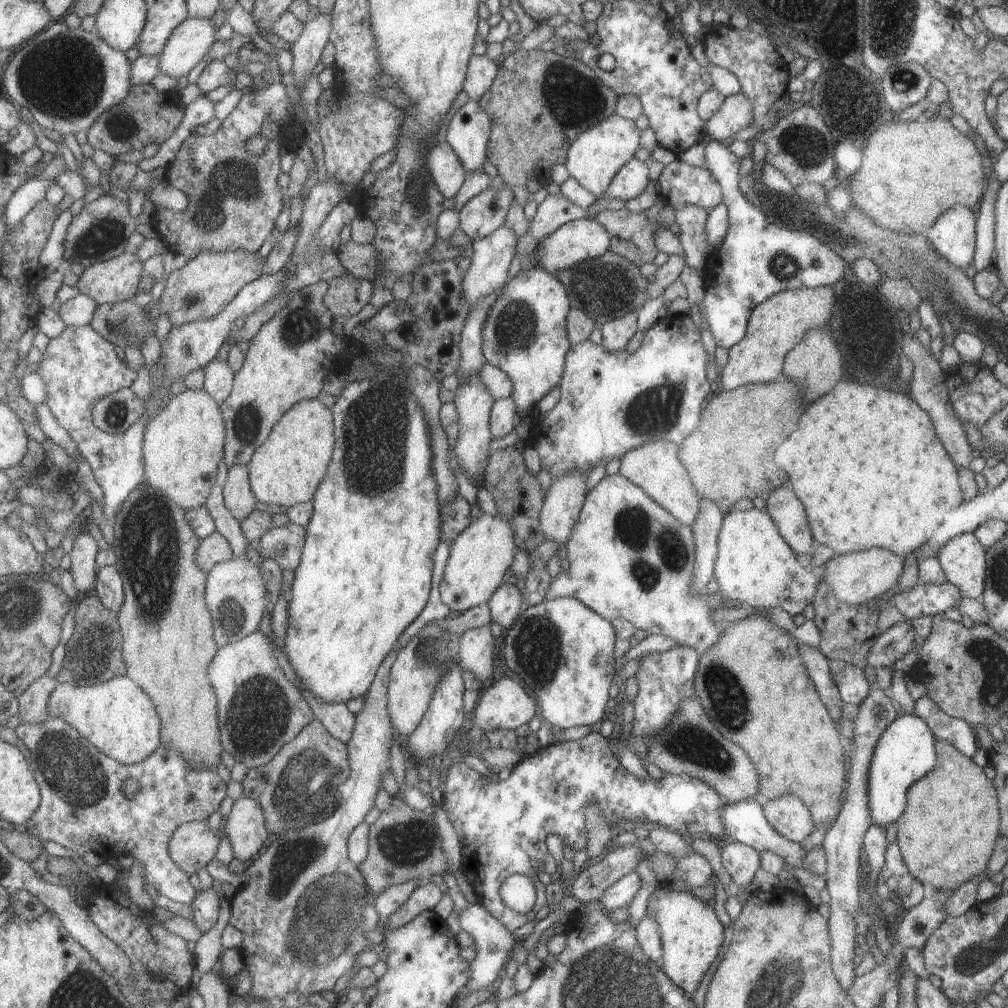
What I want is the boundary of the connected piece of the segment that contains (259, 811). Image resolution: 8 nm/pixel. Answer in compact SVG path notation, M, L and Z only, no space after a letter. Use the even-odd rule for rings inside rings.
M254 797L238 799L224 829L234 848L235 857L246 863L262 852L274 836L269 828L265 806Z

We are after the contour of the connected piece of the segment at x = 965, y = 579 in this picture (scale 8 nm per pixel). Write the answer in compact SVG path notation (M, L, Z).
M974 533L952 538L937 553L945 578L964 596L979 599L985 590L986 548Z

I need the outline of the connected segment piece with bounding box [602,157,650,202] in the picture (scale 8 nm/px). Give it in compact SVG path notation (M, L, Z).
M634 157L618 172L602 198L622 199L625 202L644 193L650 182L650 170L645 162Z

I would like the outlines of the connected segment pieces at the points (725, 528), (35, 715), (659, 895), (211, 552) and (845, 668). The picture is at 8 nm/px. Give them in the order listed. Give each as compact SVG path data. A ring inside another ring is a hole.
M750 508L726 514L718 536L718 553L714 577L724 599L739 600L744 606L768 609L779 607L793 618L802 615L815 600L822 568L802 568L792 548L780 535L766 509Z
M46 674L20 698L21 709L19 718L22 723L42 723L48 720L50 700L61 683L58 678Z
M666 886L658 889L649 900L647 915L651 915L658 922L661 931L663 949L661 968L686 995L697 998L696 990L702 977L720 952L725 928L714 910L689 890L675 892Z
M217 531L203 540L198 552L198 563L205 572L212 573L218 564L235 560L237 553L224 533Z
M829 660L829 664L841 700L853 706L862 705L862 702L866 700L872 690L871 684L866 680L863 666L832 660Z

